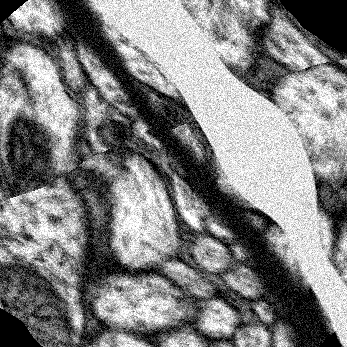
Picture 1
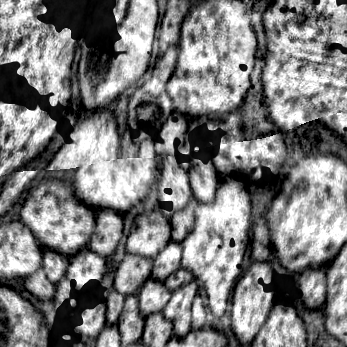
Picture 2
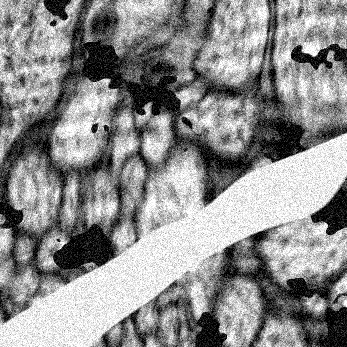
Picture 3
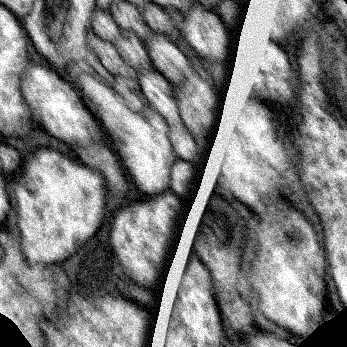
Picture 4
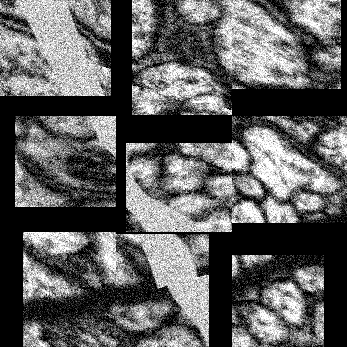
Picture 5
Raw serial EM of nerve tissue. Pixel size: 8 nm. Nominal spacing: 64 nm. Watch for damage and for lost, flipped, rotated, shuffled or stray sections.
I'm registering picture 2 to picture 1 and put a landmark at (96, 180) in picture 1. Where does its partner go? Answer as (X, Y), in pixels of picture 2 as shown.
(79, 115)

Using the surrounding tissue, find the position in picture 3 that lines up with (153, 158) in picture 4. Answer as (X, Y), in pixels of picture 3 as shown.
(173, 188)

